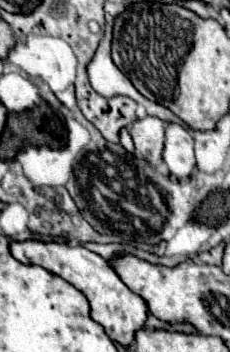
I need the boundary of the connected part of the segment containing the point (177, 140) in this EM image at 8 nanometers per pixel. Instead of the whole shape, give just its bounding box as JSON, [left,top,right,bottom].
[162,123,196,179]

